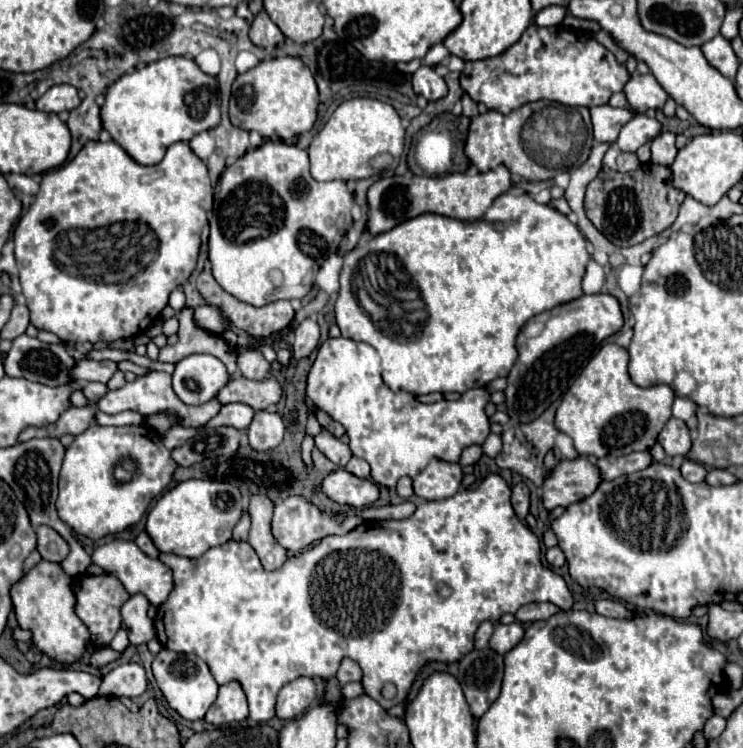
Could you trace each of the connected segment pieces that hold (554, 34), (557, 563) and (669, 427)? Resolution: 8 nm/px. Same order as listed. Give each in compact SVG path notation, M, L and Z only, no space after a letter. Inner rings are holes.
M531 24L519 42L503 54L467 62L461 72L461 88L489 110L509 114L511 110L537 100L551 100L565 106L599 106L607 104L611 94L621 92L629 74L615 56L605 50L593 36L575 34L563 26L541 28Z
M555 546L555 548L549 548L547 552L545 552L545 558L547 558L547 562L549 562L549 566L553 566L553 568L561 568L563 564L565 564L565 554Z
M671 418L665 428L659 432L657 442L663 446L667 456L685 456L691 448L691 438L689 438L689 428L685 426L683 420Z

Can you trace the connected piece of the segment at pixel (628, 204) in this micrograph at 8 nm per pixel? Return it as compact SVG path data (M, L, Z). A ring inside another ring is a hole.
M641 164L637 170L621 174L609 168L603 168L599 176L587 186L585 194L585 212L593 226L607 236L615 246L639 244L665 228L669 228L679 212L679 190L671 184L671 170L657 164Z

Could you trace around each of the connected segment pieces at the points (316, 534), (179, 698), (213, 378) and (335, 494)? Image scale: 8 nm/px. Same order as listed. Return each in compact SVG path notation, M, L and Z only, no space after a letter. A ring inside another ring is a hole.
M291 496L287 500L283 500L281 504L275 506L273 510L273 518L271 518L271 532L275 536L275 540L289 552L299 552L303 548L307 548L311 542L315 540L321 540L323 536L329 536L329 534L347 534L349 530L353 530L355 526L359 526L363 520L359 516L349 516L345 520L335 520L331 516L325 516L321 514L321 510L307 502L305 498L301 496Z
M163 648L153 660L153 674L167 704L173 710L177 710L185 720L191 720L191 722L201 720L207 714L207 708L211 708L211 704L215 702L219 686L211 676L209 666L195 654L177 654Z
M191 354L175 364L173 390L181 402L199 406L215 398L229 380L225 364L211 354Z
M337 468L321 482L321 492L337 504L351 508L363 508L373 504L379 498L379 486L371 480L361 480L351 476L347 470Z

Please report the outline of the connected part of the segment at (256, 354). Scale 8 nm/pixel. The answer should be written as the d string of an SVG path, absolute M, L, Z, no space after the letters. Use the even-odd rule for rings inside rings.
M239 350L239 372L241 376L249 378L249 380L265 380L269 376L271 364L263 358L263 354L259 350Z

